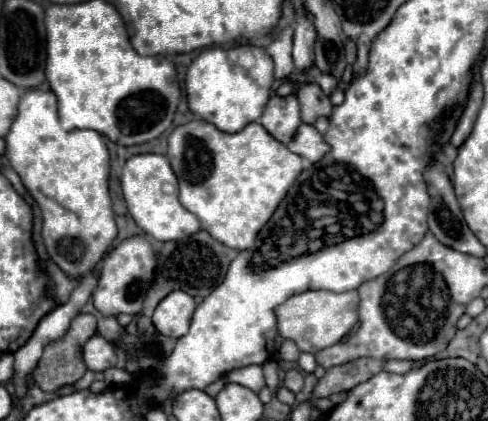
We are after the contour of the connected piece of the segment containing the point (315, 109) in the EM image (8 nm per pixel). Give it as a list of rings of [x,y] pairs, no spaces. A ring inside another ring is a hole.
[[[293,83],[289,87],[297,91],[303,123],[313,125],[317,117],[331,117],[333,105],[329,103],[329,97],[321,91],[317,83]]]

